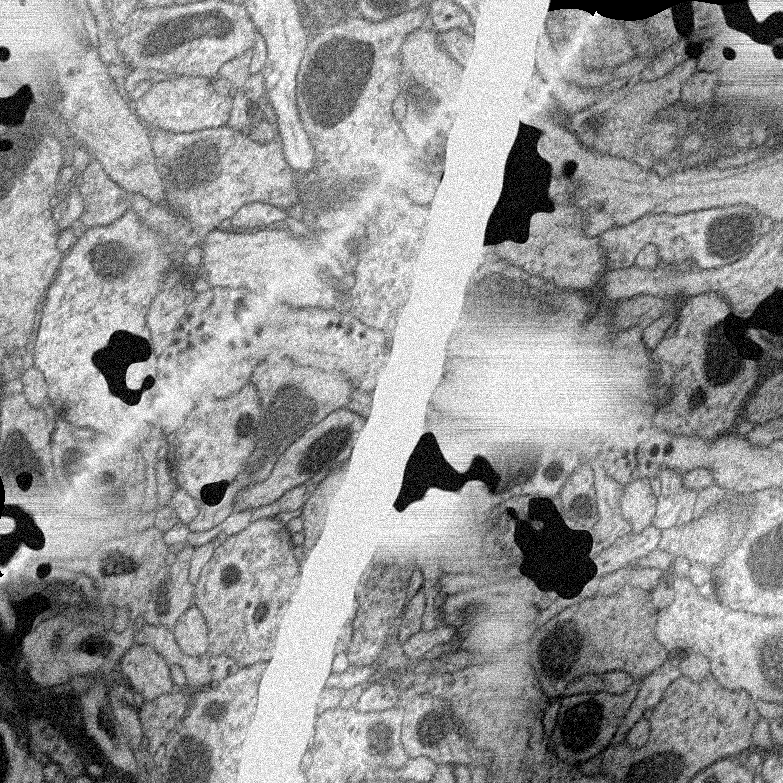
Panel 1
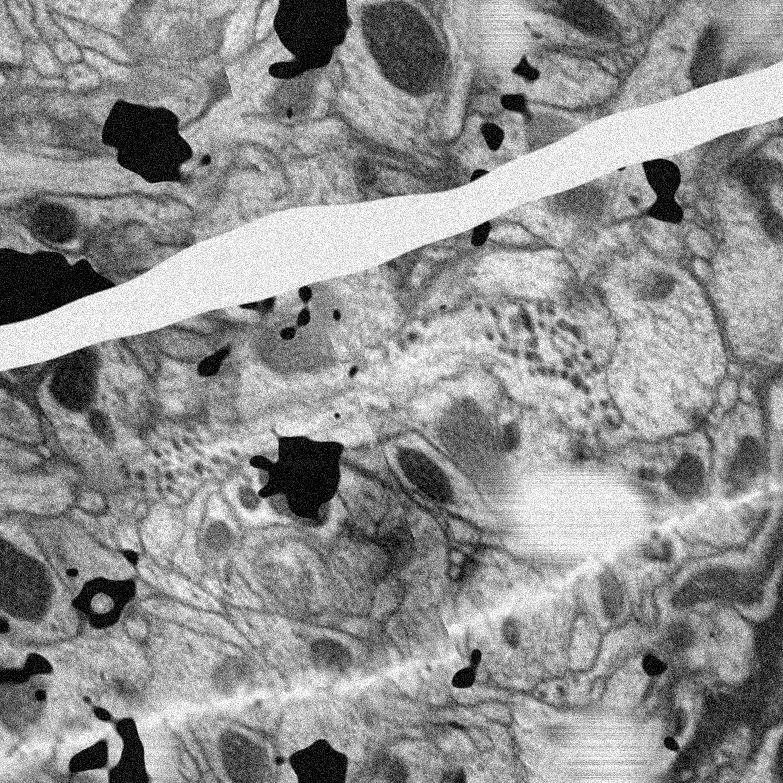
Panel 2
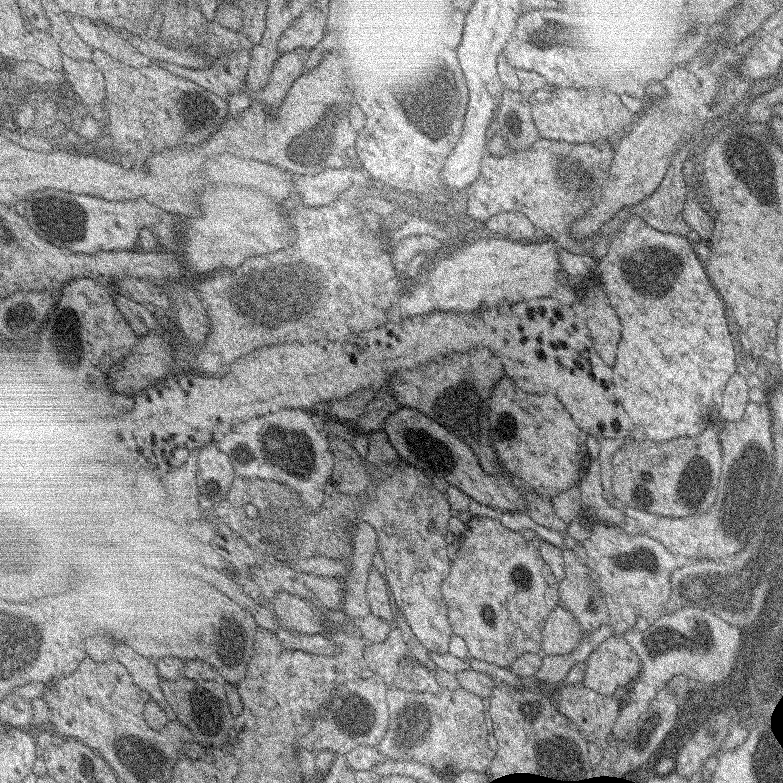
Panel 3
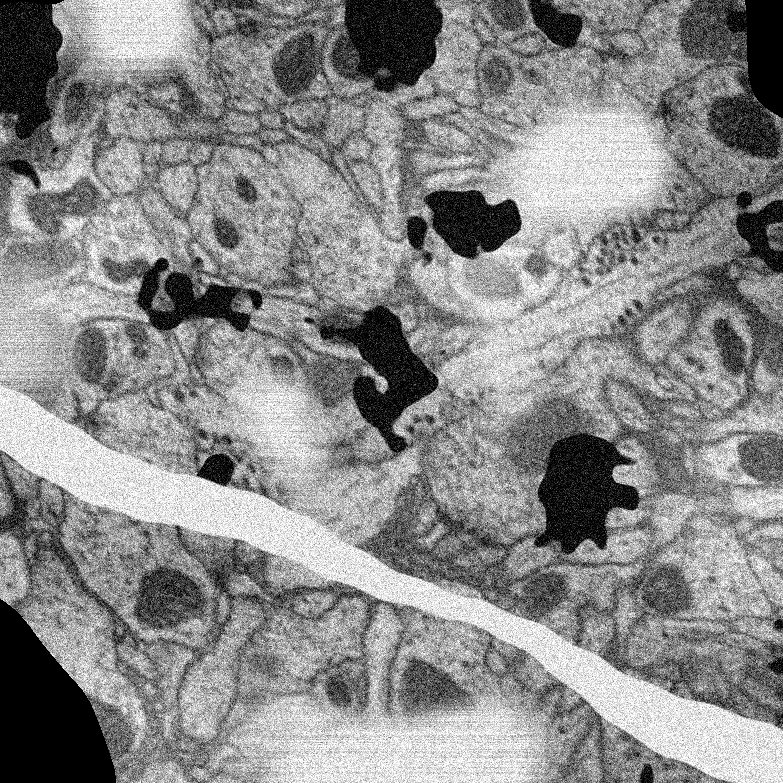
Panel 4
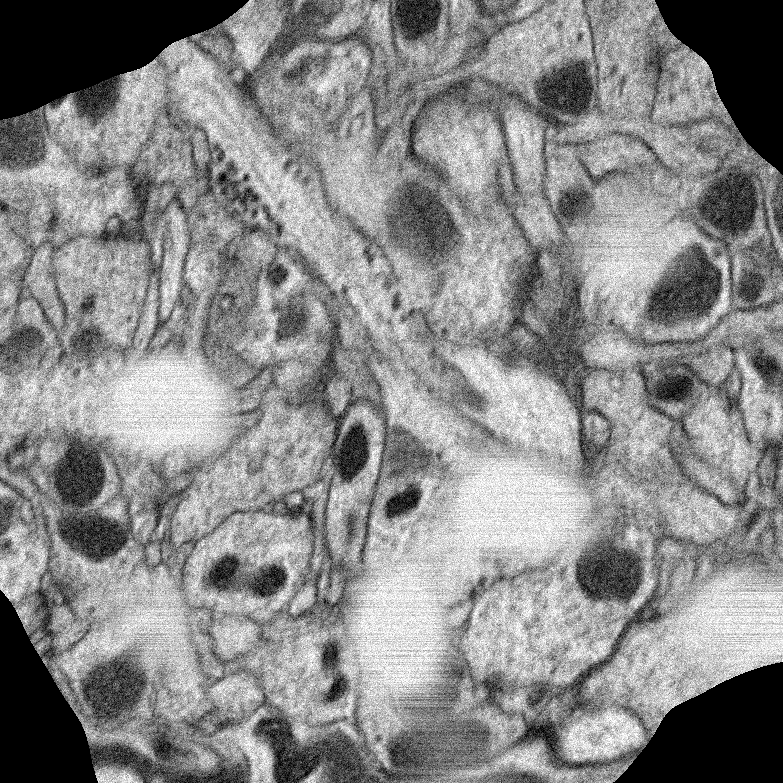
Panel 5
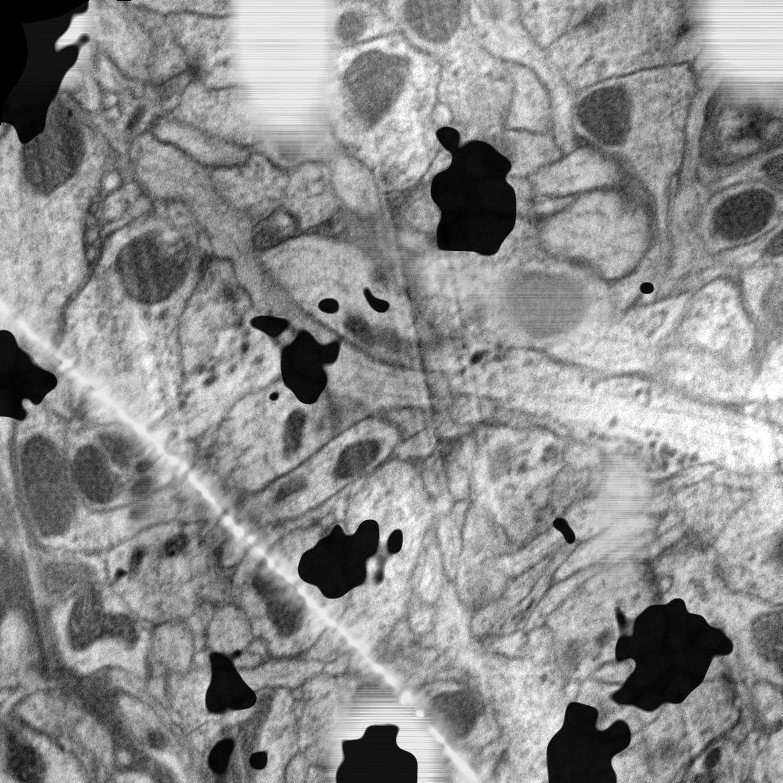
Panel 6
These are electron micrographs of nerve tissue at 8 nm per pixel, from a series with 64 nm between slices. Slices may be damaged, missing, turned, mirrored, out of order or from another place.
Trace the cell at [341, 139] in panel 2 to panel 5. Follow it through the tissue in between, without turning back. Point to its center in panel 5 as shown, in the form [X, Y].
[539, 224]

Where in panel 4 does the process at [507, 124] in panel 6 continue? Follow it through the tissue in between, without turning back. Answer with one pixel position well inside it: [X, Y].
[597, 633]

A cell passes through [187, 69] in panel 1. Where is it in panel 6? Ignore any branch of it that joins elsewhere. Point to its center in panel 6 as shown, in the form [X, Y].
[380, 94]

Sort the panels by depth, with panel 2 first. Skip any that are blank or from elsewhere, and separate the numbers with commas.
2, 1, 3, 4, 5, 6

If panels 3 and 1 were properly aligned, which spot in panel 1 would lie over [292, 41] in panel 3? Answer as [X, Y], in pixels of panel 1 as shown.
[466, 25]

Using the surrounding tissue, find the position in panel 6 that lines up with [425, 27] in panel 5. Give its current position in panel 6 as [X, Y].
[716, 219]

